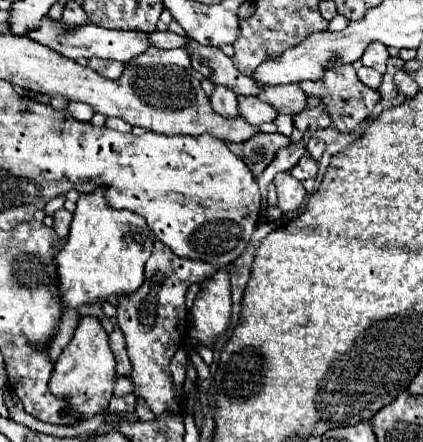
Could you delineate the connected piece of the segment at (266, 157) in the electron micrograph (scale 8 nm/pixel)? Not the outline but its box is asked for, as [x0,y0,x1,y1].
[226,133,290,177]

